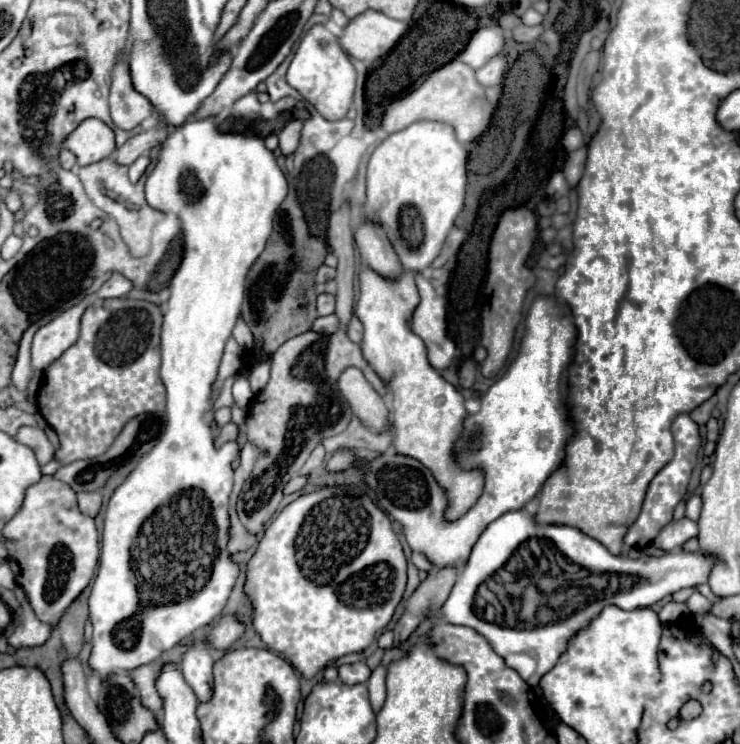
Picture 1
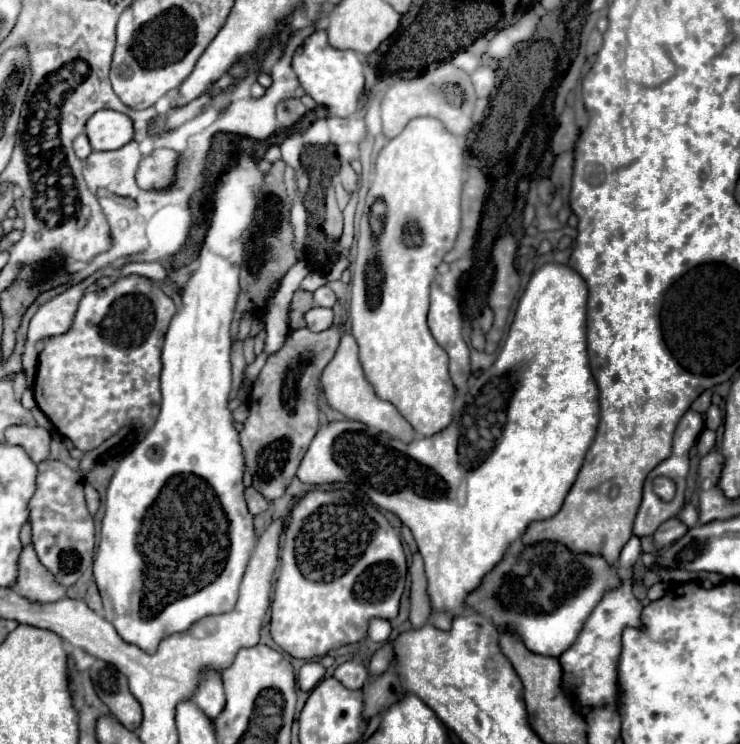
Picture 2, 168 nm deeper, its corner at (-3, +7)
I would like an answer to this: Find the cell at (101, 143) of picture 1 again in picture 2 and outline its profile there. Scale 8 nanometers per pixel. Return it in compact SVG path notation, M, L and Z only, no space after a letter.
M98 110L86 122L86 134L94 150L118 150L134 138L134 124L122 112Z

